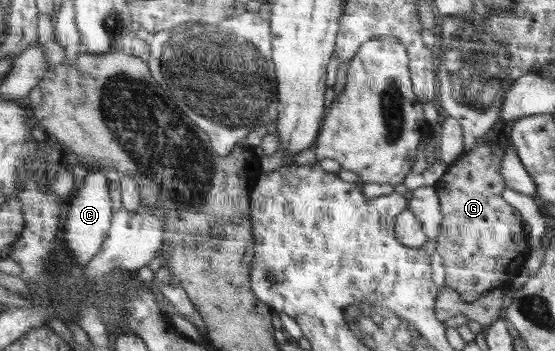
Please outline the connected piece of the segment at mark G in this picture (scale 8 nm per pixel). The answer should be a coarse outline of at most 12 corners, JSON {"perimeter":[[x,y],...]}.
{"perimeter":[[481,141],[432,185],[445,287],[468,303],[518,277],[528,243]]}

